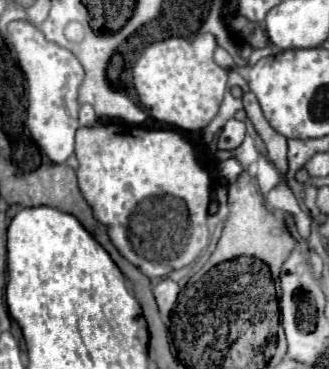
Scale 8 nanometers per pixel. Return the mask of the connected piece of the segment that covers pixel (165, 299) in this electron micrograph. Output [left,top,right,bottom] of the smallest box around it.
[153,277,179,315]

